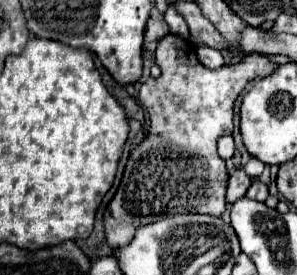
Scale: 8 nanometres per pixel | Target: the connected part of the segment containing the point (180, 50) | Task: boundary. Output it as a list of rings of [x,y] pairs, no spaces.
[[[165,35],[157,43],[155,51],[155,63],[161,67],[161,77],[147,79],[139,89],[139,101],[145,105],[151,117],[151,129],[149,135],[131,151],[121,185],[105,209],[105,237],[107,243],[115,249],[127,245],[131,237],[135,235],[137,227],[155,223],[165,217],[173,217],[181,213],[205,213],[205,215],[223,215],[227,201],[225,201],[225,189],[227,189],[227,169],[225,161],[217,155],[217,141],[223,135],[233,133],[233,103],[239,97],[239,93],[245,89],[249,81],[255,77],[271,75],[279,65],[269,61],[267,55],[249,53],[243,61],[233,65],[223,65],[219,69],[209,69],[199,63],[195,55],[195,47],[189,47],[191,43],[179,35]]]

